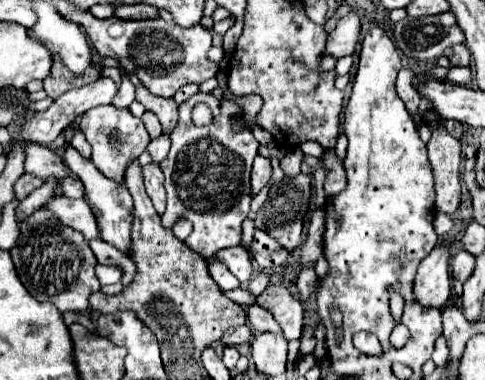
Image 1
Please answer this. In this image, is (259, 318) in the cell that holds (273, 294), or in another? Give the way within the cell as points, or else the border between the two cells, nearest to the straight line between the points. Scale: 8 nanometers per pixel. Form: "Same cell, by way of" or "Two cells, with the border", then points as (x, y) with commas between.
Two cells, with the border (255, 304), (260, 305), (260, 307), (266, 308), (266, 311), (269, 311), (273, 315), (273, 318), (278, 322), (278, 325), (282, 328), (283, 335)

